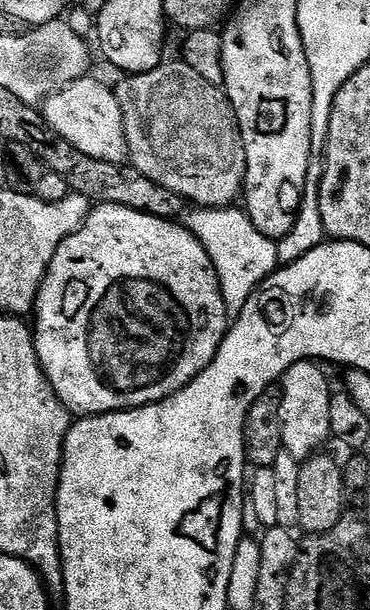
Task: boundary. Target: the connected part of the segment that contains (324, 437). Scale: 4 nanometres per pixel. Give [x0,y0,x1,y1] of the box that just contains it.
[279,360,333,460]

